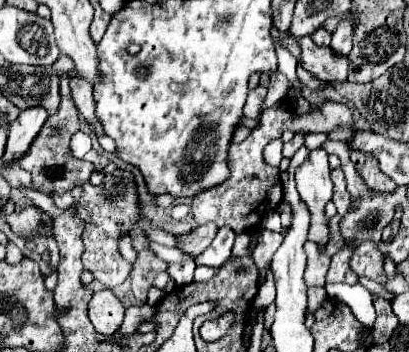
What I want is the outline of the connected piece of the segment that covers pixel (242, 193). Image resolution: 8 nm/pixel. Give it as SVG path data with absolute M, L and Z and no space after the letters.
M280 99L274 107L266 109L262 113L262 121L258 127L250 131L250 135L240 145L230 145L228 151L228 169L230 177L222 181L220 185L214 185L210 189L204 189L192 199L192 217L196 223L200 221L214 221L216 225L228 225L236 233L252 231L256 225L260 225L262 217L272 211L282 201L282 185L280 185L280 173L276 167L270 167L264 161L264 147L282 137L284 131L298 131L298 129L322 129L324 133L330 133L338 127L350 127L358 131L354 111L346 103L328 101L328 113L294 113L288 99Z

